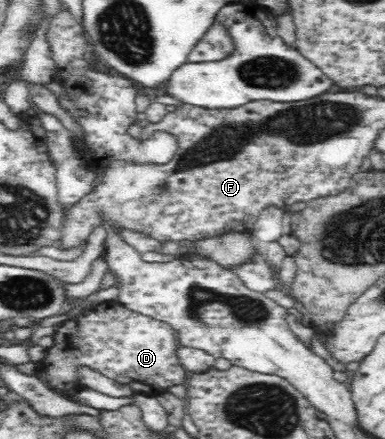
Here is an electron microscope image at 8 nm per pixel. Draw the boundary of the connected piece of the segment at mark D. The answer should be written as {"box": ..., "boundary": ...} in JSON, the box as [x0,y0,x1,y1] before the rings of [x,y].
{"box":[36,301,186,404],"boundary":[[[102,301],[88,306],[70,320],[64,320],[56,328],[52,336],[52,346],[45,349],[42,360],[37,362],[36,380],[43,382],[50,390],[58,396],[65,397],[72,403],[84,404],[78,396],[82,370],[98,372],[116,382],[130,385],[136,393],[143,393],[156,397],[166,392],[172,386],[185,383],[186,369],[181,365],[177,355],[177,348],[180,346],[177,341],[176,332],[167,323],[161,320],[146,316],[138,311],[126,308],[122,303]]]}

